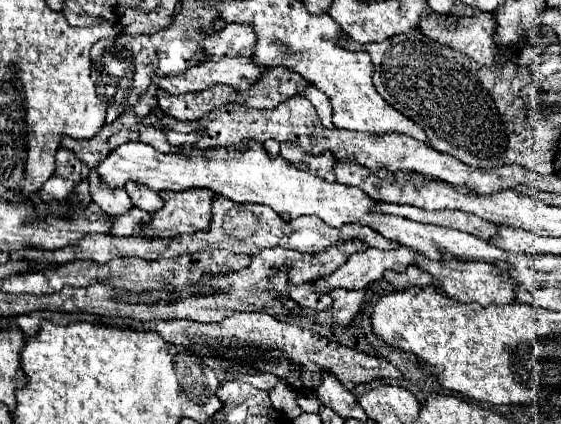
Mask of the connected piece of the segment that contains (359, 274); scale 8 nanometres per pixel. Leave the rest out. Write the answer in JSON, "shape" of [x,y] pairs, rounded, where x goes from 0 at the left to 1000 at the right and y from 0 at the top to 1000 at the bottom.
{"shape":[[[713,580],[706,590],[652,590],[627,599],[613,627],[606,627],[595,646],[563,660],[560,689],[585,693],[595,679],[617,679],[617,684],[649,684],[663,665],[681,660],[681,646],[688,637],[699,642],[720,642],[731,623],[738,623],[742,594],[734,594],[724,580]]]}

